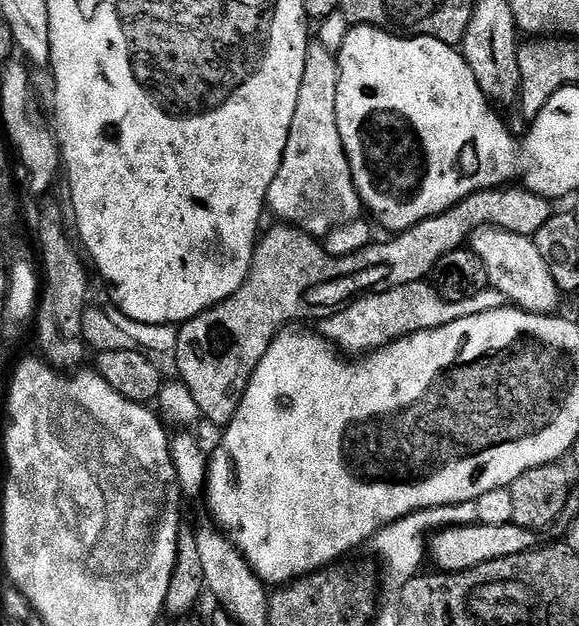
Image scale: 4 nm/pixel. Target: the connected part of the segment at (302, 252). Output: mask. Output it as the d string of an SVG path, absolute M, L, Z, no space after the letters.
M521 185L493 187L480 193L472 193L464 197L452 209L442 215L428 217L406 231L399 231L387 243L371 241L364 249L351 255L329 255L325 246L315 236L298 227L289 225L274 225L270 232L259 238L254 249L254 260L250 266L250 275L224 301L214 307L209 307L204 313L189 319L178 327L178 343L174 346L172 358L178 366L177 378L188 387L193 400L199 405L199 413L203 420L215 423L218 429L225 428L227 423L236 417L240 409L240 401L250 383L256 365L268 353L272 341L278 332L289 328L297 319L315 319L321 321L334 315L347 303L376 291L387 291L404 285L412 285L429 280L434 274L440 257L453 251L461 251L467 246L468 240L481 231L483 227L499 227L501 231L517 235L535 235L556 214L551 200L543 195L532 193Z

